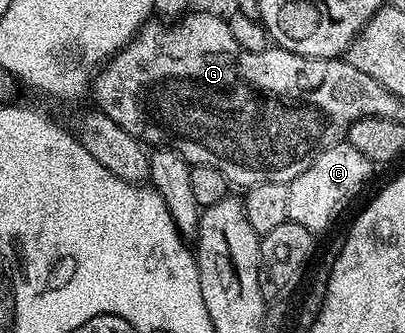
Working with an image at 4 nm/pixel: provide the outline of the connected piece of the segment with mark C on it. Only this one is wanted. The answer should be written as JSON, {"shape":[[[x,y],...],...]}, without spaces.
{"shape":[[[348,143],[333,144],[324,150],[304,174],[300,174],[288,185],[287,221],[299,223],[312,233],[321,234],[346,208],[346,203],[361,190],[370,176],[372,165],[360,150]]]}

